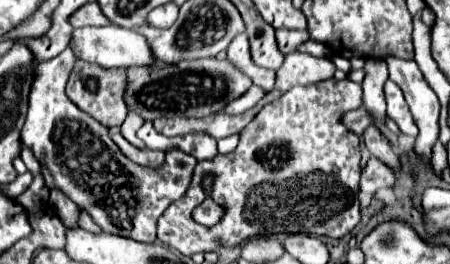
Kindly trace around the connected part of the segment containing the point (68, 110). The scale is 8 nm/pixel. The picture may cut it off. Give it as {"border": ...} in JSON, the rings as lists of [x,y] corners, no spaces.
{"border":[[[66,47],[60,55],[42,61],[36,65],[36,79],[32,81],[32,91],[30,91],[30,107],[28,107],[28,117],[22,127],[22,143],[28,145],[36,159],[44,165],[54,175],[56,189],[66,193],[78,207],[86,209],[92,219],[106,231],[122,237],[136,239],[140,243],[152,243],[156,239],[156,221],[158,217],[166,211],[166,207],[180,199],[192,179],[192,171],[196,165],[196,159],[192,155],[186,155],[182,151],[168,151],[166,153],[166,163],[158,171],[150,171],[148,167],[136,167],[130,159],[122,155],[122,151],[114,145],[114,141],[108,135],[108,129],[102,127],[96,119],[80,111],[64,93],[66,81],[70,77],[70,71],[74,67],[74,51]]]}

